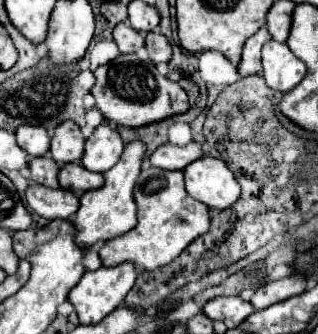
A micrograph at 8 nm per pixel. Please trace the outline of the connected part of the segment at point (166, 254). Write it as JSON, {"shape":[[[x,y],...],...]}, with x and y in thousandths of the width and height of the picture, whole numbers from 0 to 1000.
{"shape":[[[453,494],[421,560],[421,602],[434,614],[434,674],[321,734],[314,775],[327,799],[358,799],[390,781],[428,787],[465,811],[516,799],[547,781],[610,716],[635,710],[660,686],[654,626],[585,584],[572,512],[522,512]]]}

